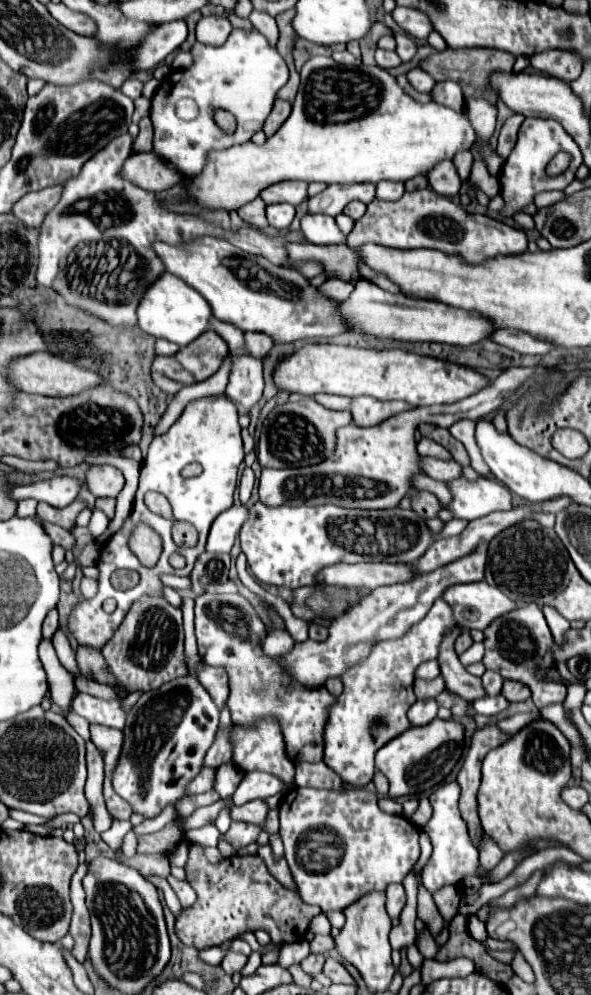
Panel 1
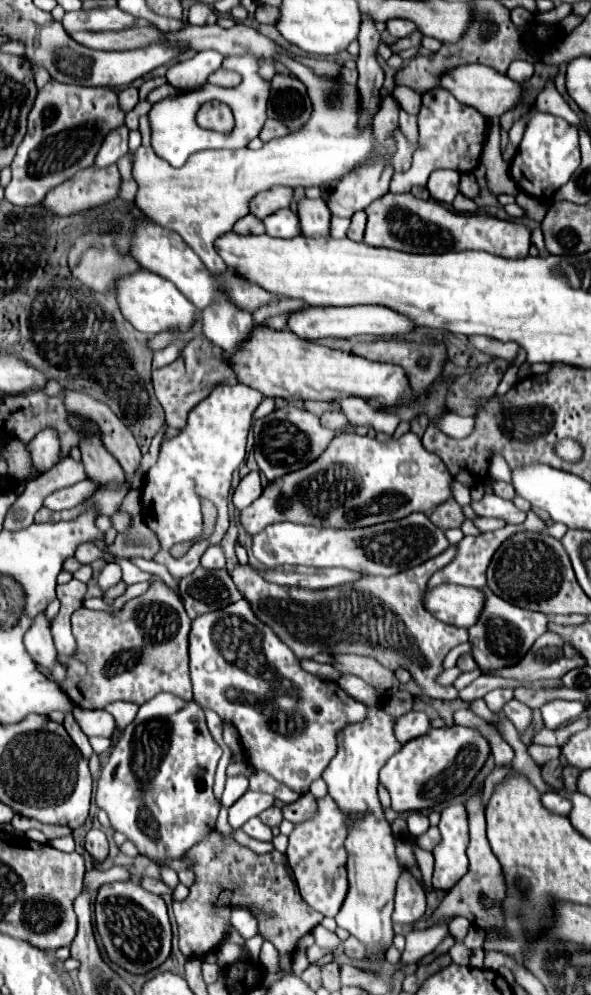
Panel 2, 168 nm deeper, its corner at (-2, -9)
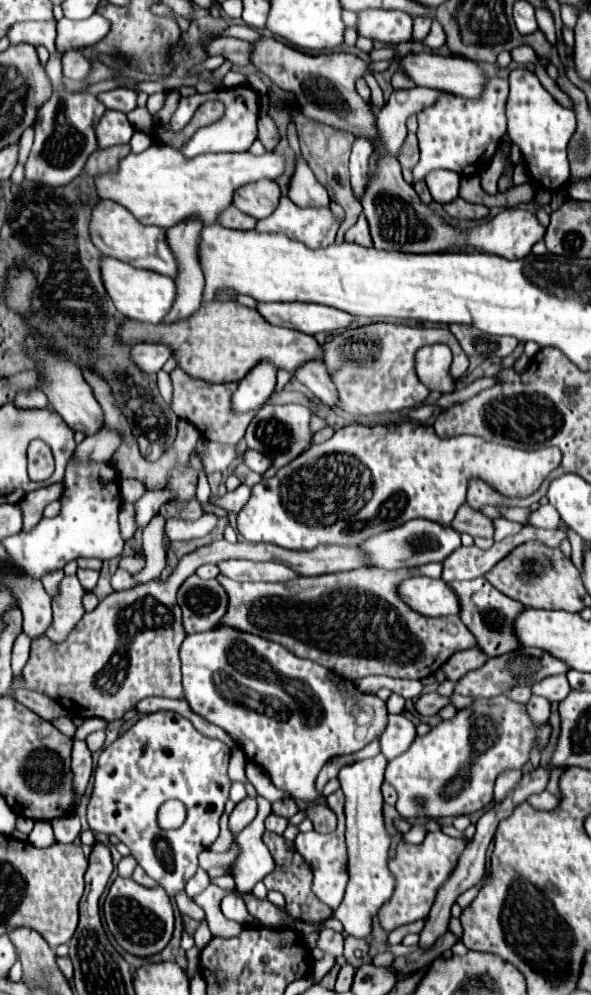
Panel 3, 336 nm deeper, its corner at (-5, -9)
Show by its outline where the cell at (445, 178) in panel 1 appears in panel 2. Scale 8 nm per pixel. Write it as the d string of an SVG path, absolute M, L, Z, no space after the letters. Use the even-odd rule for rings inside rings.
M434 171L428 179L428 191L434 201L440 203L452 203L454 197L458 195L458 183L460 183L460 173L458 171Z

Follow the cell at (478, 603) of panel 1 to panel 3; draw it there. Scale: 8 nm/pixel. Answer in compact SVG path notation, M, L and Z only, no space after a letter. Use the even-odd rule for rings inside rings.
M411 577L403 581L403 585L399 585L399 595L411 605L411 609L427 617L461 613L461 603L457 593L443 579Z

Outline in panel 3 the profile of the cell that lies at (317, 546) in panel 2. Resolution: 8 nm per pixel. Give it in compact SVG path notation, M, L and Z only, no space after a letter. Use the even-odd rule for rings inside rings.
M411 519L405 525L393 527L389 531L383 531L379 535L369 537L359 545L361 553L365 555L367 567L379 567L385 571L403 569L403 567L421 567L431 561L443 561L449 557L457 547L461 545L459 533L451 529L449 525L441 525L429 519Z

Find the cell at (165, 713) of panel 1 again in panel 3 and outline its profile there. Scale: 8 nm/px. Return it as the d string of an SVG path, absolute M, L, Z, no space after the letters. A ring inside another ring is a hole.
M175 711L143 715L99 755L93 793L87 805L87 821L91 831L119 837L121 843L131 849L131 855L145 869L145 873L153 877L169 897L175 897L175 893L179 893L195 875L197 855L207 849L219 835L219 817L223 815L231 787L227 777L229 755L231 749L225 743L205 737L191 725L189 719ZM167 799L179 799L187 809L187 819L179 829L161 829L157 825L157 811Z

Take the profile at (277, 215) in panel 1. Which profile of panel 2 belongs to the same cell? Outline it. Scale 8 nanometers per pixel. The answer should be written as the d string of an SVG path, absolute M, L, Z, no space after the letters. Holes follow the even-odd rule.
M280 209L264 219L266 233L272 237L296 237L302 235L300 219L292 209Z

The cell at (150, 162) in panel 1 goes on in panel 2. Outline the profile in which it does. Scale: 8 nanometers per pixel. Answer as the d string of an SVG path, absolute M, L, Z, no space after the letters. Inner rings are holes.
M92 165L64 181L64 185L48 191L42 203L58 215L72 215L116 199L118 187L120 173L116 165L110 165L108 169L94 169Z

